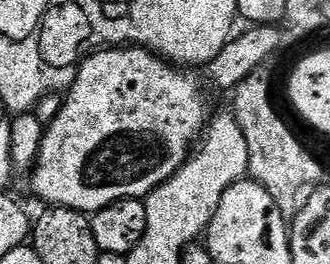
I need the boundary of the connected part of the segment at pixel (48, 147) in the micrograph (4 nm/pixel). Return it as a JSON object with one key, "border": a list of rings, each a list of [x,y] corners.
{"border":[[[110,46],[105,50],[95,51],[86,57],[81,64],[78,65],[74,82],[70,85],[65,93],[66,101],[62,104],[62,109],[53,113],[52,119],[49,121],[48,127],[44,132],[44,139],[40,150],[38,151],[38,161],[32,169],[34,175],[34,192],[42,200],[47,200],[47,205],[56,208],[71,208],[77,212],[82,212],[84,206],[80,201],[74,200],[73,184],[77,182],[78,176],[83,176],[82,184],[86,188],[90,188],[90,209],[91,213],[100,211],[101,208],[107,208],[110,204],[115,204],[121,200],[137,200],[145,198],[150,193],[155,192],[158,187],[168,178],[172,178],[172,174],[176,174],[176,170],[182,164],[185,164],[191,155],[192,149],[195,147],[194,139],[202,132],[202,127],[206,124],[206,100],[202,97],[202,92],[198,89],[198,80],[194,76],[185,76],[185,71],[179,70],[177,67],[169,66],[161,59],[147,52],[145,49],[137,46]]]}

